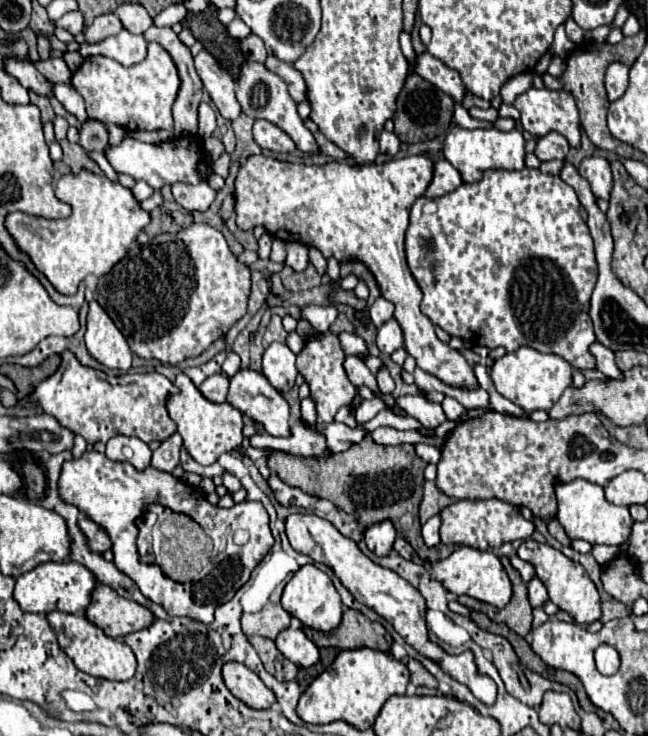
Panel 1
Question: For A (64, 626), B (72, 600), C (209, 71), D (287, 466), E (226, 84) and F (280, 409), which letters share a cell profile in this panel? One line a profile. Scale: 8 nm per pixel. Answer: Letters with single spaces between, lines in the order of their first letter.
A
B
C E
D
F

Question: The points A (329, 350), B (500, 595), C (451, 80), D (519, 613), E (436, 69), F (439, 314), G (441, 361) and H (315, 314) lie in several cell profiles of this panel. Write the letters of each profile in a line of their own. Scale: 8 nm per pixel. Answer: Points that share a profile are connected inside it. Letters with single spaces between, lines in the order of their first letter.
A
B
C E
D
F
G
H

